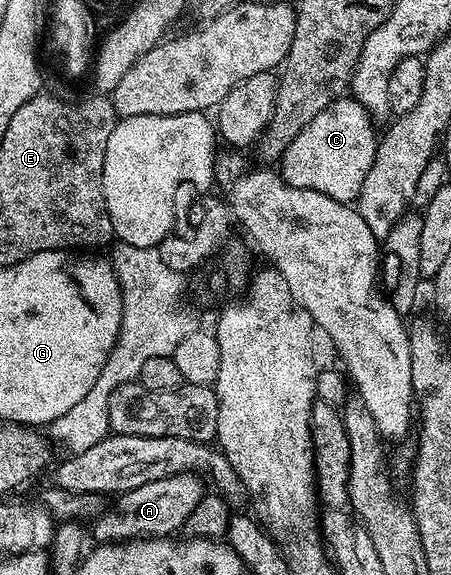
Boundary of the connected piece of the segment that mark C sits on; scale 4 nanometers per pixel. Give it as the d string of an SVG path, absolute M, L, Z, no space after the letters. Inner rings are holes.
M351 96L337 97L325 109L318 111L318 115L314 115L311 125L298 131L298 135L289 143L288 150L284 152L282 158L284 180L289 185L303 189L313 189L315 185L320 185L322 193L338 202L347 204L355 202L360 196L362 183L366 183L366 171L370 171L376 154L378 133L372 130L372 125L374 125L373 118L369 117L368 112Z

